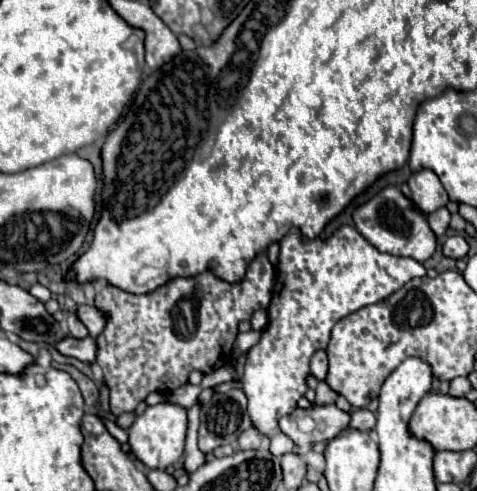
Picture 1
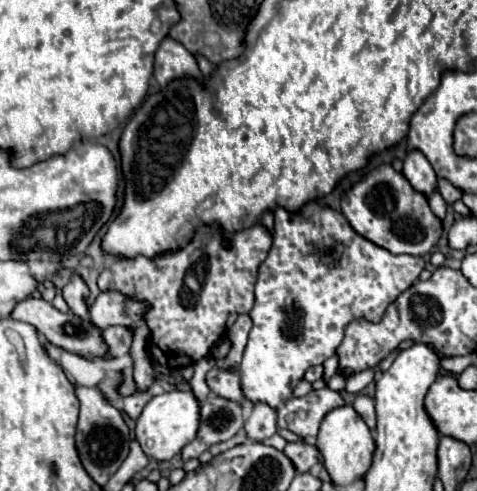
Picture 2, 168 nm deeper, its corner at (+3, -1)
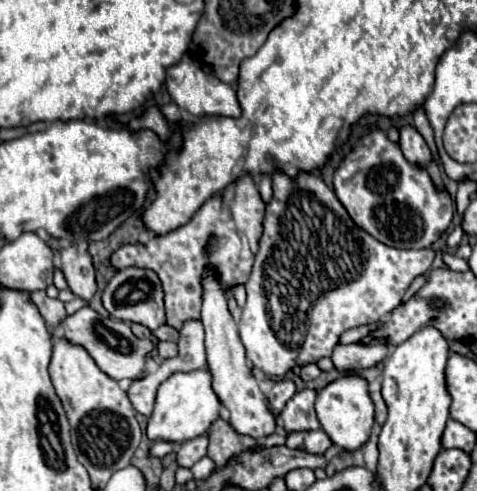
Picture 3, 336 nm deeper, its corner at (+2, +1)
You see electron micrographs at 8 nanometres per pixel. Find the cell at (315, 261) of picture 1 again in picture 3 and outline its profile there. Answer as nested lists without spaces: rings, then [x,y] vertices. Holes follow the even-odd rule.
[[[274,171],[272,189],[274,195],[266,203],[262,219],[264,231],[258,241],[258,253],[254,255],[252,273],[246,281],[248,297],[242,307],[238,329],[246,349],[246,359],[252,361],[252,365],[266,377],[284,377],[284,373],[288,373],[294,365],[316,363],[322,357],[330,357],[334,345],[346,329],[380,321],[396,309],[410,283],[418,275],[430,271],[434,251],[394,249],[382,245],[378,239],[354,225],[334,191],[314,173],[302,171],[294,179],[288,173]]]

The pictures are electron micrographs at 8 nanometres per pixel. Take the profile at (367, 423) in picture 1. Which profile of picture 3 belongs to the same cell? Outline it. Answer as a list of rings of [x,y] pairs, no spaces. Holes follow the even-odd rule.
[[[378,389],[372,391],[372,401],[376,405],[376,423],[382,425],[386,421],[386,403],[384,403],[384,399],[382,399],[382,395],[380,395]]]

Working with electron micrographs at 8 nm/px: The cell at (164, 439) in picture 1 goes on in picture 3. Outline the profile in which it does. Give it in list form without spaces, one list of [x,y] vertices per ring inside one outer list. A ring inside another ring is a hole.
[[[194,369],[194,371],[178,371],[172,373],[160,387],[156,395],[154,413],[148,421],[148,437],[152,441],[164,439],[164,441],[190,441],[198,435],[208,433],[210,425],[220,417],[220,399],[212,391],[212,375],[208,369]]]

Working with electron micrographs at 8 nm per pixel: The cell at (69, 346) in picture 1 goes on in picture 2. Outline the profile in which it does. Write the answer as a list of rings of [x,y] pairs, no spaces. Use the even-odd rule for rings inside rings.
[[[107,327],[101,335],[105,335],[105,345],[109,347],[107,359],[113,357],[125,357],[131,349],[131,333],[125,327]]]

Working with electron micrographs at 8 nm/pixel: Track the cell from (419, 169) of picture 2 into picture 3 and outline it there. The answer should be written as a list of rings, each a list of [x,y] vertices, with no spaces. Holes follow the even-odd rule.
[[[406,125],[400,129],[400,147],[402,147],[404,157],[410,163],[426,167],[432,161],[432,153],[430,153],[424,137],[412,125]]]

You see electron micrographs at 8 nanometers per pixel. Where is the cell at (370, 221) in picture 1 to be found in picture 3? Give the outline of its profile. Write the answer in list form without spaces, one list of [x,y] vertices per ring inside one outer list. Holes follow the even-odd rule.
[[[378,127],[368,131],[366,135],[362,135],[354,143],[350,153],[344,155],[344,159],[340,161],[340,165],[334,171],[332,183],[334,183],[334,191],[340,199],[340,203],[346,207],[352,221],[388,247],[426,249],[434,241],[440,239],[440,235],[448,229],[448,225],[454,217],[454,201],[448,195],[448,191],[438,189],[424,167],[418,167],[418,165],[406,161],[400,151],[400,145],[390,141],[388,135],[384,131],[380,131]]]

